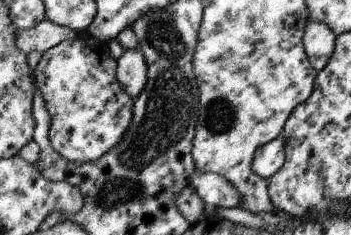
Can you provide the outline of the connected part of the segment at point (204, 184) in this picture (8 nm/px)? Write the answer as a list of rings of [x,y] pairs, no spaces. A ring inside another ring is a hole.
[[[196,172],[191,177],[191,188],[200,195],[206,206],[238,207],[241,194],[235,186],[215,172]]]

